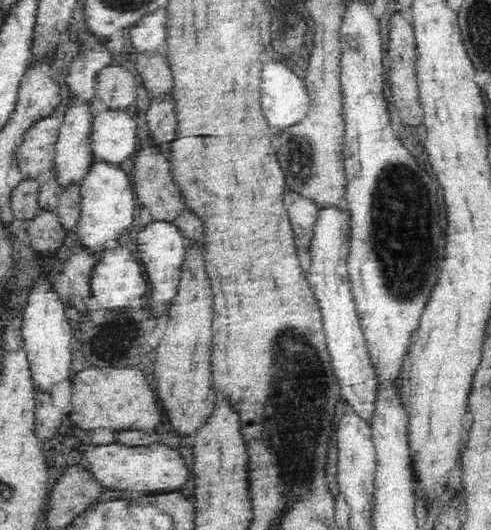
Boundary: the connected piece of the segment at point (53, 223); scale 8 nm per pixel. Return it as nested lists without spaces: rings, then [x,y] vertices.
[[[39,208],[34,214],[34,218],[29,221],[27,235],[29,236],[29,245],[41,257],[56,252],[63,244],[67,229],[59,221],[55,210],[44,210]]]

